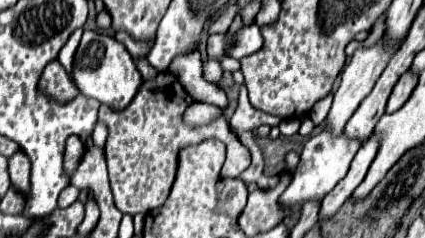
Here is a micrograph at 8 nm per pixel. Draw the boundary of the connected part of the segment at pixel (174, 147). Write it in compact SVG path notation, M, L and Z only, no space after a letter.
M167 71L159 73L153 79L145 79L135 99L123 111L113 111L107 109L107 105L101 105L99 119L109 127L109 137L105 143L108 176L115 205L121 213L137 215L163 205L175 181L181 147L195 145L213 137L225 143L228 156L221 169L223 177L239 177L249 167L251 155L231 131L223 115L209 125L187 125L183 121L185 109L193 103L197 103L197 99L185 91L185 87L173 73Z

